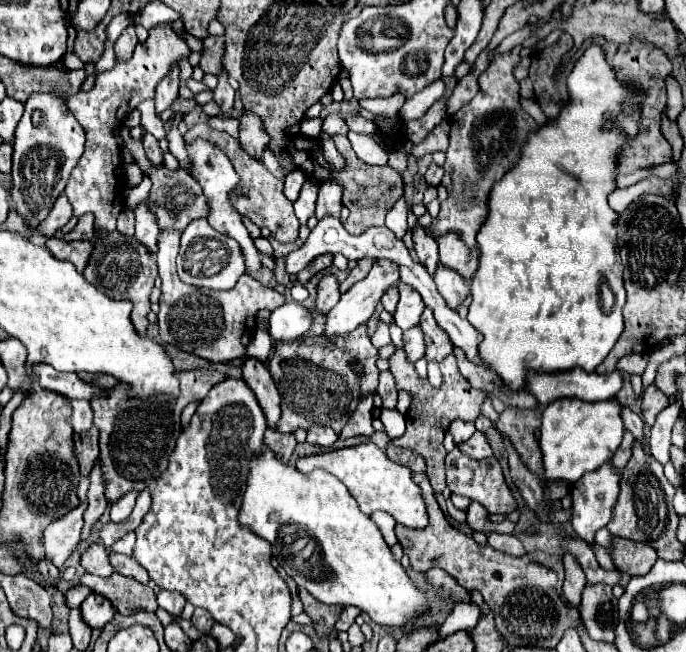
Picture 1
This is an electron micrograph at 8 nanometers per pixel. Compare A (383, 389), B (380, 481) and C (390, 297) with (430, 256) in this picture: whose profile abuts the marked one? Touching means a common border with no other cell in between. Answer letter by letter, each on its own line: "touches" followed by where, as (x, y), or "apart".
A: apart
B: apart
C: apart

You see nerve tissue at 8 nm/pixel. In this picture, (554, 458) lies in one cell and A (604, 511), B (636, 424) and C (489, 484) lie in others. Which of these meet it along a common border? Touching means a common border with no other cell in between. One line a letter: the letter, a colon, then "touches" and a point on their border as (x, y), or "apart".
A: touches (590, 470)
B: touches (622, 419)
C: apart

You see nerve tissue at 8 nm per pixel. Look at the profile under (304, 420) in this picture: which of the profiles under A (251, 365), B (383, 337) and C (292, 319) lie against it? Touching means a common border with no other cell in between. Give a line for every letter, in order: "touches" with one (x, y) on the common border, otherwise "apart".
A: touches (278, 393)
B: touches (373, 343)
C: touches (286, 340)

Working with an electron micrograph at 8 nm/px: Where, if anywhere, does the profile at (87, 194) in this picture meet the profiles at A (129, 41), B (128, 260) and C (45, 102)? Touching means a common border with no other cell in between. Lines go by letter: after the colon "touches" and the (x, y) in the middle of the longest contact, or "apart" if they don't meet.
A: touches (129, 55)
B: touches (106, 229)
C: touches (84, 135)

